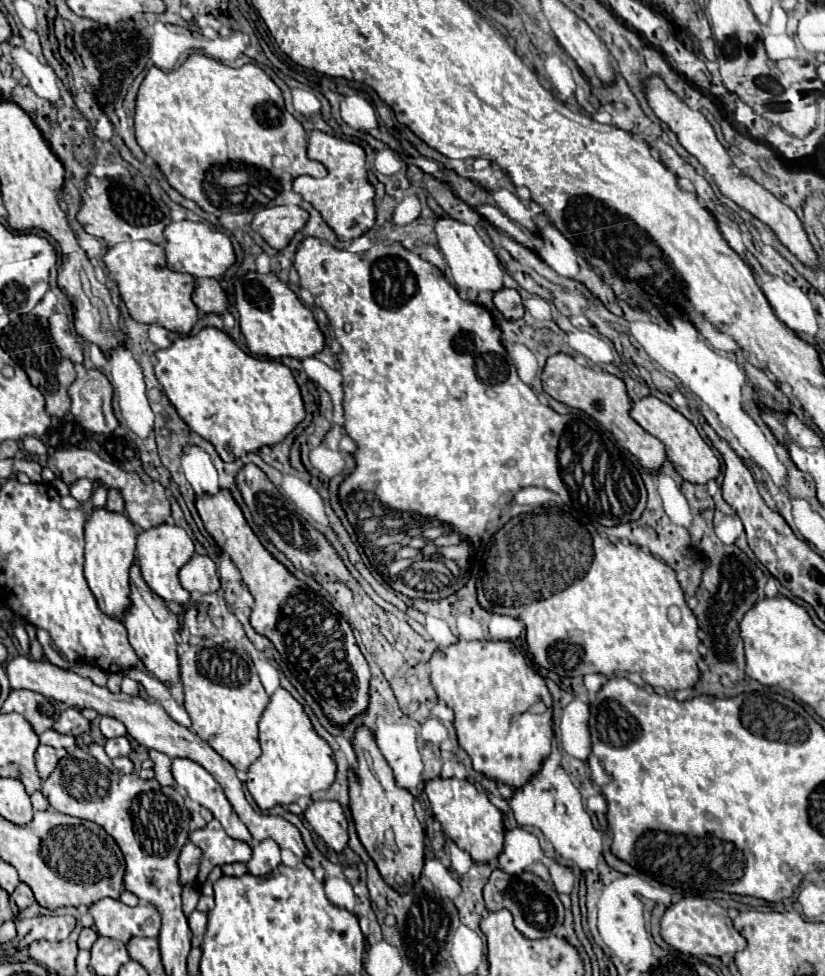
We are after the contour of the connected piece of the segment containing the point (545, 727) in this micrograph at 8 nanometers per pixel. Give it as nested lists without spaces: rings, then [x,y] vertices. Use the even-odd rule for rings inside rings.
[[[460,639],[456,645],[450,645],[448,649],[444,651],[436,651],[430,659],[430,669],[432,669],[432,675],[430,675],[430,681],[432,681],[432,687],[434,691],[438,693],[438,699],[444,701],[452,711],[454,711],[454,729],[456,729],[456,737],[458,737],[458,745],[468,753],[470,761],[472,761],[472,767],[474,771],[482,773],[484,777],[488,779],[494,779],[496,783],[504,783],[508,787],[512,787],[514,791],[522,789],[538,771],[540,771],[540,765],[544,763],[544,759],[548,759],[550,755],[550,749],[552,749],[552,737],[554,737],[554,729],[552,729],[552,697],[550,697],[550,691],[544,683],[544,679],[526,665],[524,661],[524,655],[514,647],[514,643],[510,641],[464,641]],[[536,705],[544,705],[542,711],[536,711],[534,707]]]

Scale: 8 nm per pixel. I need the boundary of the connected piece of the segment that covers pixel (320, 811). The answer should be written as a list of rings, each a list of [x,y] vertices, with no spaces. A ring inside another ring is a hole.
[[[314,801],[306,807],[304,819],[324,839],[324,843],[340,853],[348,845],[348,823],[338,801]]]

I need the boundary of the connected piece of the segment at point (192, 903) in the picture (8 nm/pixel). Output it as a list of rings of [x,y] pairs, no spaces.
[[[186,885],[182,891],[182,905],[186,913],[192,913],[196,909],[196,903],[200,899],[200,889],[196,885]]]

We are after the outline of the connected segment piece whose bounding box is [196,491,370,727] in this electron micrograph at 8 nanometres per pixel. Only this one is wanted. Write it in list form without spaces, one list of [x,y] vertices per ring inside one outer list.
[[[230,491],[204,495],[196,499],[196,509],[206,531],[226,553],[242,575],[242,583],[254,597],[250,625],[256,633],[270,639],[292,675],[306,687],[314,701],[322,707],[332,725],[346,727],[354,717],[368,709],[370,669],[356,645],[348,621],[304,581],[296,579],[282,563],[278,563],[254,535]]]

